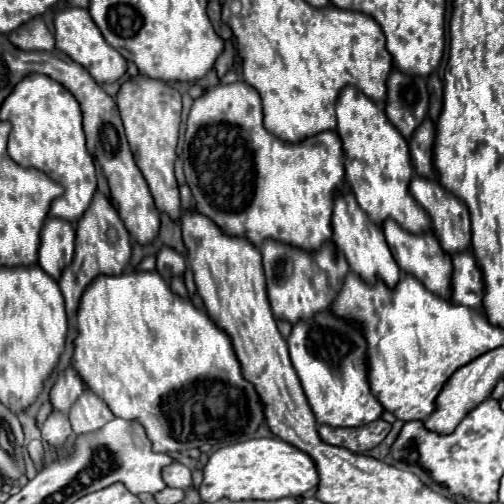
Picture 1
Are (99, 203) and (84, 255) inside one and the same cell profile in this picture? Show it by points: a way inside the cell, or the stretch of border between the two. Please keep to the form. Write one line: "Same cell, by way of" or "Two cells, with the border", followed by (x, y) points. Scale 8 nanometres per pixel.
Same cell, by way of (80, 245)

